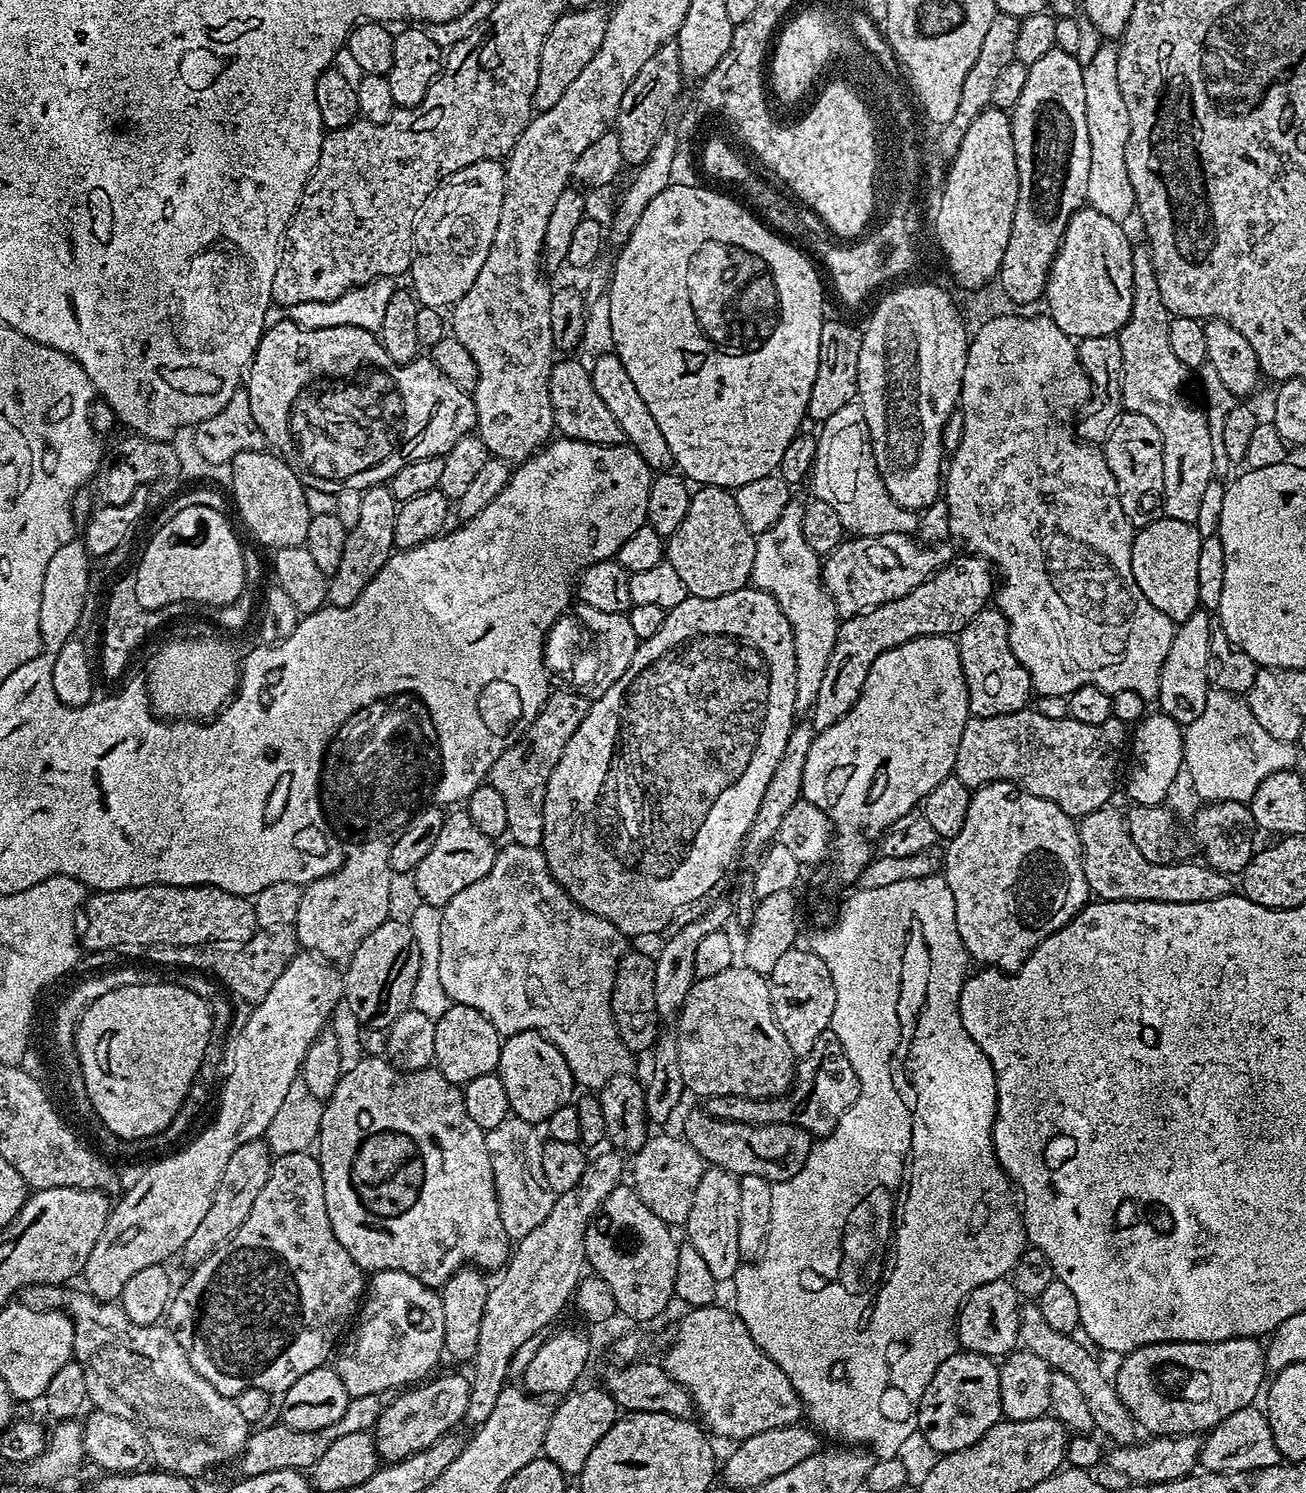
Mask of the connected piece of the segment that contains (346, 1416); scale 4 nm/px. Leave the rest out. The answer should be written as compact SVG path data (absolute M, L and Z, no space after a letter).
M385 1393L351 1397L342 1418L334 1422L333 1425L324 1426L319 1430L293 1430L279 1422L263 1425L255 1429L248 1437L240 1457L241 1473L247 1476L257 1476L258 1474L273 1473L274 1470L294 1469L303 1472L310 1470L317 1464L318 1459L326 1454L327 1448L335 1440L343 1438L344 1435L371 1431L387 1403L388 1398Z

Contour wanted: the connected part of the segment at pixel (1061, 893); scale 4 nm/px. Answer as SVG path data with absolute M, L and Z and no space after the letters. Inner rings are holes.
M1011 780L983 784L981 788L972 792L970 810L966 810L966 822L962 822L962 830L958 830L958 834L953 840L947 841L945 848L948 849L943 849L942 852L942 875L944 881L950 886L950 894L954 894L954 914L958 922L958 934L962 938L964 949L975 963L977 960L977 965L998 968L1007 973L1016 972L1043 940L1050 938L1050 934L1062 930L1062 926L1066 926L1072 921L1084 909L1084 905L1089 903L1090 893L1086 874L1082 870L1080 830L1077 821L1063 813L1054 802L1030 794L1019 784L1012 783Z

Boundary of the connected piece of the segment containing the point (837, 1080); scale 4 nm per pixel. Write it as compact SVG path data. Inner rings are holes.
M829 1030L818 1034L818 1042L810 1054L799 1057L792 1086L783 1096L773 1096L770 1100L709 1096L706 1111L716 1120L733 1120L735 1124L796 1124L813 1138L823 1138L838 1126L838 1118L854 1106L859 1093L858 1074L854 1066L850 1066L850 1058L846 1058L838 1034Z

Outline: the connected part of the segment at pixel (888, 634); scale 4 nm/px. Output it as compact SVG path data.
M957 555L946 567L938 569L929 580L922 582L922 586L914 586L910 594L902 594L902 598L894 598L894 602L886 602L869 612L849 616L841 623L834 650L830 650L822 687L810 710L812 726L817 732L834 726L838 718L850 714L854 702L858 702L862 694L874 658L919 636L955 637L974 614L989 607L994 596L994 565L984 556L963 555Z

